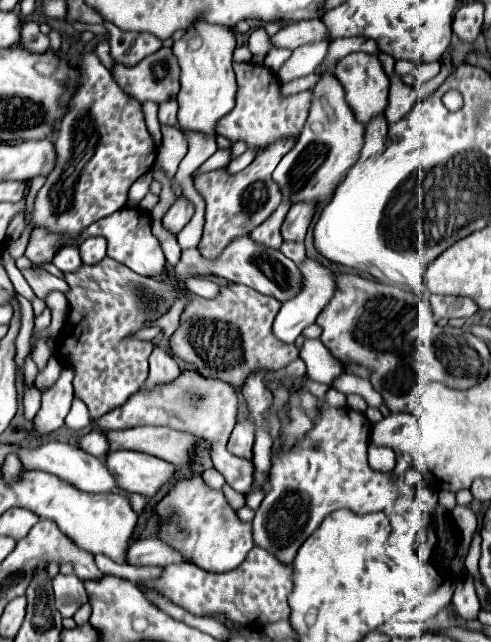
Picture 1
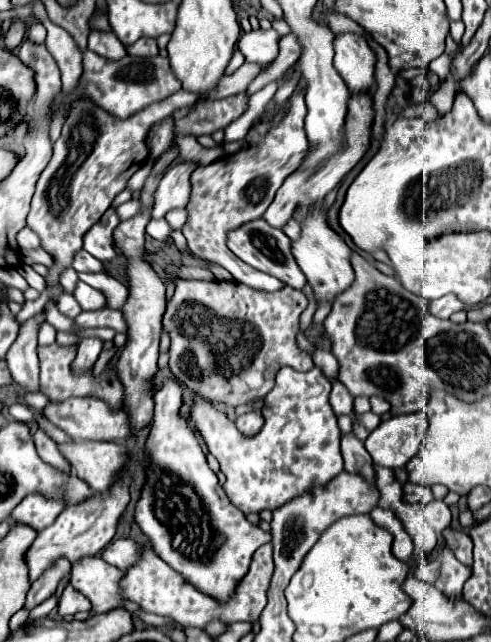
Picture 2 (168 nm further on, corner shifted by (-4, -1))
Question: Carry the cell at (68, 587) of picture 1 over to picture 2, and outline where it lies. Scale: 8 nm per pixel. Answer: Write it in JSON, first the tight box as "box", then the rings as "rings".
{"box":[57,585,91,617],"rings":[[[67,585],[59,599],[59,607],[57,607],[59,615],[65,617],[65,615],[75,615],[77,611],[89,611],[89,609],[91,609],[91,601],[87,601],[85,595],[81,595],[77,589]]]}

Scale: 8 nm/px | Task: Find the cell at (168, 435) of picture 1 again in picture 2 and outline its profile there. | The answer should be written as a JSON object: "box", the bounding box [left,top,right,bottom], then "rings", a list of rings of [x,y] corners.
{"box":[43,397,133,441],"rings":[[[83,397],[83,399],[67,399],[63,403],[49,403],[43,409],[43,413],[53,425],[63,429],[75,441],[129,441],[133,437],[127,413],[123,413],[123,409],[119,411],[111,409],[101,399]]]}

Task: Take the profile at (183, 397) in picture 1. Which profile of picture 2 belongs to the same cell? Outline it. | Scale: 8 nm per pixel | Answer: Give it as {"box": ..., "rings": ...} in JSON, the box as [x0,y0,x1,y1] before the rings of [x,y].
{"box":[189,367,343,513],"rings":[[[291,367],[279,369],[277,383],[266,395],[261,409],[265,419],[263,429],[253,437],[243,437],[235,429],[235,423],[223,411],[215,409],[213,401],[209,401],[201,395],[195,395],[189,419],[193,421],[195,429],[201,433],[203,441],[207,443],[209,453],[219,461],[221,471],[227,477],[223,489],[227,493],[229,501],[237,509],[241,509],[243,513],[259,513],[261,509],[273,511],[279,505],[287,503],[291,497],[303,493],[309,487],[323,485],[343,471],[343,457],[339,451],[341,431],[337,427],[337,417],[329,405],[329,391],[331,391],[331,381],[325,379],[317,367],[313,367],[305,373],[295,371]]]}

